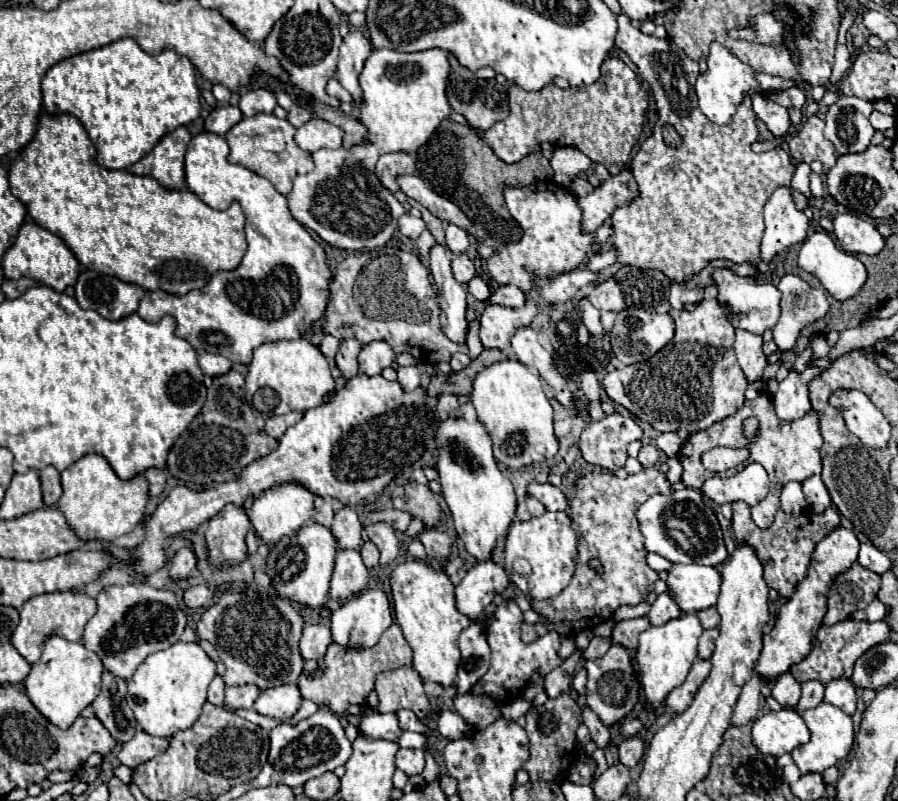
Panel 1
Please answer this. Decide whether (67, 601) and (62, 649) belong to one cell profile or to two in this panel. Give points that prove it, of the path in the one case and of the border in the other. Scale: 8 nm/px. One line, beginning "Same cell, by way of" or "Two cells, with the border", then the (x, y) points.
Two cells, with the border (32, 665), (41, 659), (45, 640), (51, 636), (62, 636), (63, 638), (70, 639), (71, 642), (82, 641)

